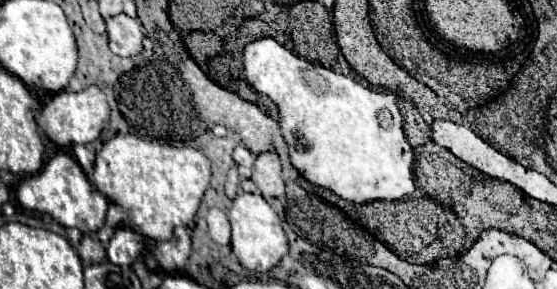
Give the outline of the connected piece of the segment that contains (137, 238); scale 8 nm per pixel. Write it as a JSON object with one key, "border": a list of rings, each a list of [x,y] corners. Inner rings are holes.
{"border":[[[119,227],[107,247],[107,257],[115,265],[131,265],[135,257],[143,251],[143,235],[133,229]]]}

